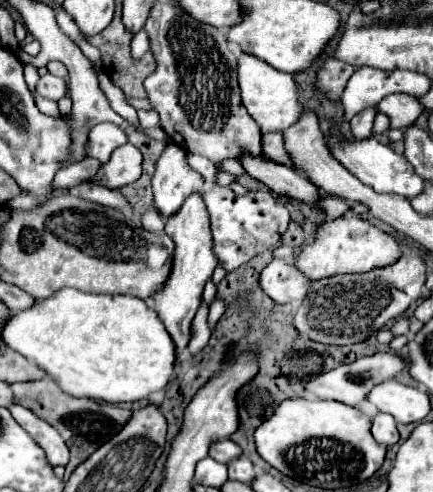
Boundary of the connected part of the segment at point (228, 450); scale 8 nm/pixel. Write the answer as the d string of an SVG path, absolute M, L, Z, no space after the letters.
M224 439L224 441L218 441L218 443L210 443L210 457L214 461L218 461L218 463L228 463L228 461L236 459L240 453L242 453L242 449L230 439Z

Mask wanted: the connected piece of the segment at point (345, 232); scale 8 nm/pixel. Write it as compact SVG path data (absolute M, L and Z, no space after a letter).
M338 217L334 221L324 221L322 225L318 225L314 241L298 249L294 265L298 265L298 271L302 271L306 279L316 281L340 273L364 273L374 267L384 267L394 263L394 259L398 259L400 255L400 245L392 235L372 227L368 221L360 217Z

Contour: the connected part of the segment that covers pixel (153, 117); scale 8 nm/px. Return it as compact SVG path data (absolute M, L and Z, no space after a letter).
M138 111L138 119L142 127L156 127L158 125L158 111Z

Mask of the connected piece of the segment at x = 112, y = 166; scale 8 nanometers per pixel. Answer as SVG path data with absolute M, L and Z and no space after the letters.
M128 143L124 147L118 147L112 153L110 161L104 163L90 181L104 185L108 189L120 189L124 185L138 181L140 175L142 175L142 153Z

